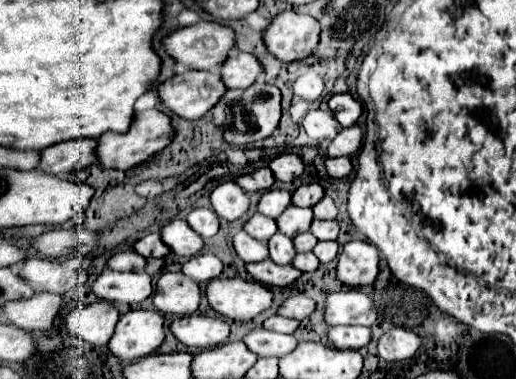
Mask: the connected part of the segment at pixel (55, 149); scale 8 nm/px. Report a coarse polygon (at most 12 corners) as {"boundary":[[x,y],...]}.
{"boundary":[[73,139],[41,151],[39,167],[53,175],[97,163],[97,139]]}

